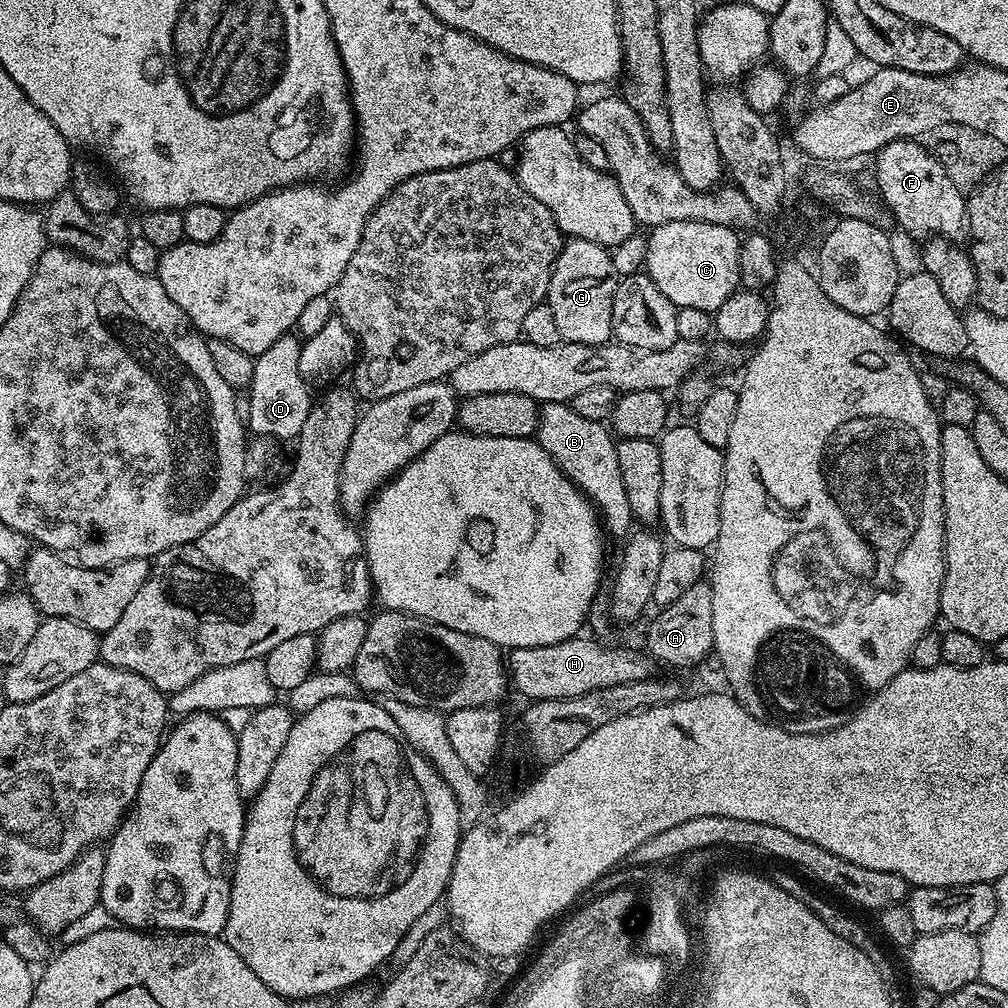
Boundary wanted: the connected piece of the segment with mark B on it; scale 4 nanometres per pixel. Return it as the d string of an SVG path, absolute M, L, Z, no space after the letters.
M545 401L540 407L539 426L534 437L563 473L596 505L601 523L609 535L625 537L633 527L632 511L618 465L617 441L599 420L588 419L563 401Z

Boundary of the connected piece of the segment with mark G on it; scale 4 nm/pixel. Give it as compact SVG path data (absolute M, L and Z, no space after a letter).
M586 238L565 239L552 270L546 297L561 341L569 344L607 344L613 339L614 294L621 279L614 270L609 249Z

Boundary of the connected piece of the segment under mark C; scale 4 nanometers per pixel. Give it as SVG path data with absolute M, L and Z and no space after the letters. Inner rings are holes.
M683 220L666 222L647 233L648 249L644 268L648 277L677 308L695 306L715 313L740 288L738 254L741 237L737 229L721 224Z

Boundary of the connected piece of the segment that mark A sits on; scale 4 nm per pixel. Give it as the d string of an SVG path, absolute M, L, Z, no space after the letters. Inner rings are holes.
M702 579L678 602L659 609L655 613L656 621L648 628L648 648L646 652L657 665L669 664L672 668L692 668L713 655L714 649L714 594L712 585ZM660 663L660 664L659 664Z

